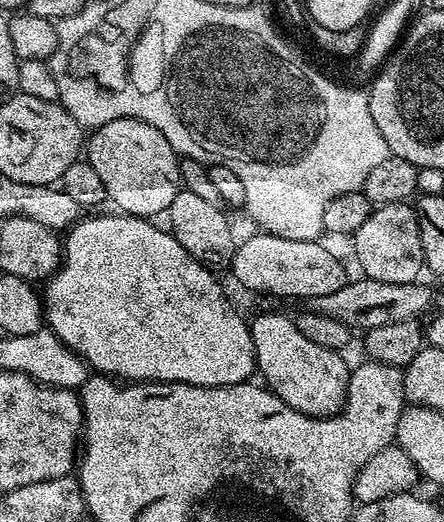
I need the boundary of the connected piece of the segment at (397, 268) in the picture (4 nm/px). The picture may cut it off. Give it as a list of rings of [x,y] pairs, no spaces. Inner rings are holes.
[[[411,203],[373,207],[370,218],[366,218],[354,233],[355,240],[356,260],[367,279],[395,284],[414,284],[421,279],[420,272],[425,271],[424,251],[416,209]]]

